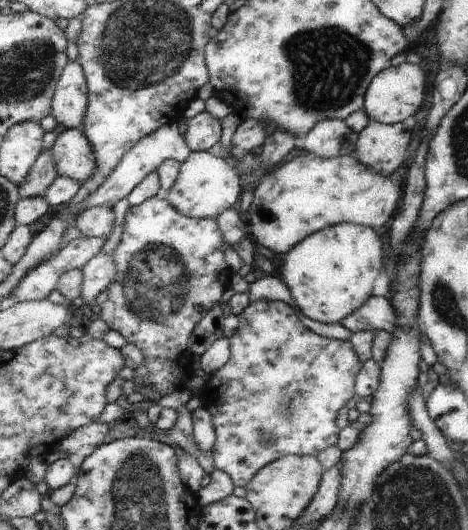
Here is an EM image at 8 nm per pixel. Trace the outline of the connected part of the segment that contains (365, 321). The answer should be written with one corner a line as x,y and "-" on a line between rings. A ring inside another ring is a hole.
375,295
369,297
363,307
341,321
341,324
352,333
379,330
395,333
399,329
397,323
399,323
399,317
393,303
387,296

